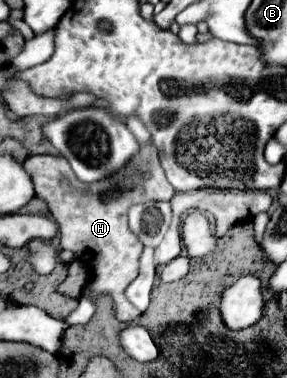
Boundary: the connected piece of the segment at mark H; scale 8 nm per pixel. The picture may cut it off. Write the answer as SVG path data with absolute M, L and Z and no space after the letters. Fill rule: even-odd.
M153 141L141 145L137 155L117 173L111 173L95 183L81 183L73 175L67 159L61 155L31 155L25 159L23 165L29 175L33 175L37 197L47 203L53 219L59 225L61 249L70 250L93 265L89 288L86 294L79 297L75 313L70 313L65 321L69 326L87 324L95 314L95 305L90 299L99 293L111 293L117 313L123 315L117 319L135 321L139 313L127 301L125 289L139 275L139 257L143 247L129 231L125 215L133 203L171 199L171 183L163 173L163 167L159 163L159 151Z

